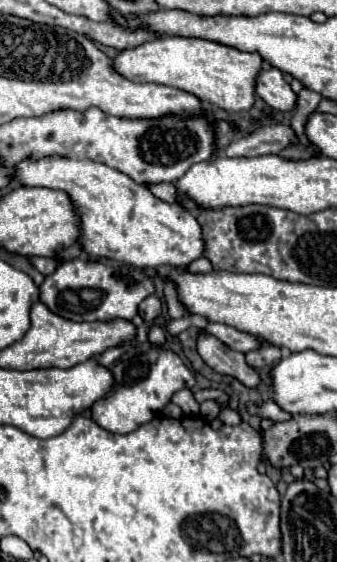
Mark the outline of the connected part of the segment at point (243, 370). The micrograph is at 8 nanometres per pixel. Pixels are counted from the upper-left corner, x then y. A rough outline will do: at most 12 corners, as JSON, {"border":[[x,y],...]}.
{"border":[[214,336],[198,338],[198,354],[218,370],[258,388],[260,374],[244,354]]}

